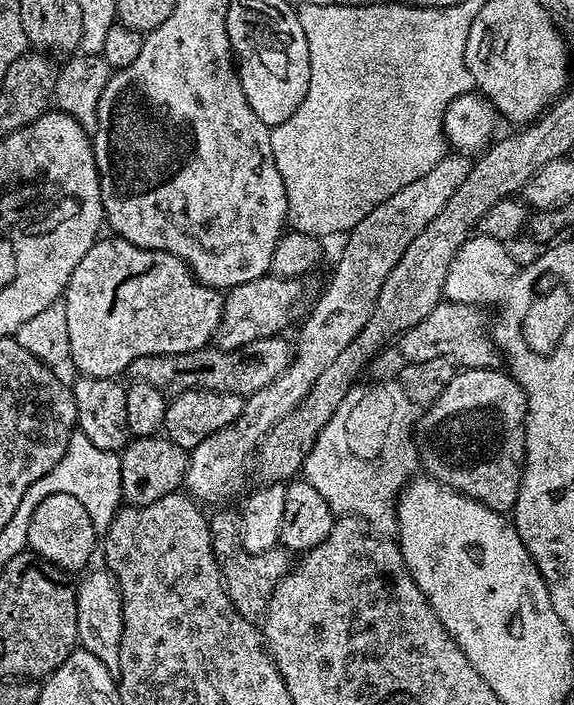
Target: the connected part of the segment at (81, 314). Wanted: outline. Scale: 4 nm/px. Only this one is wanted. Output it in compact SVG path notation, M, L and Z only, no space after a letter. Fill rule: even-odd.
M119 238L104 239L97 239L90 250L86 250L86 258L74 266L74 274L70 274L62 297L73 369L80 376L116 378L127 373L128 364L134 362L134 358L146 354L193 352L205 347L211 341L222 314L224 301L221 293L197 280L174 254L139 248Z

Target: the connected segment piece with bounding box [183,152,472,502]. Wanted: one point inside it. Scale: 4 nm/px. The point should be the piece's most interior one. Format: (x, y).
(373, 247)

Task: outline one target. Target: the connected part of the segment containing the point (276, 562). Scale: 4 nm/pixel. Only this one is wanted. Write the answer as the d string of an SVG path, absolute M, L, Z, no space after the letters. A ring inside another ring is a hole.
M235 511L228 512L225 516L215 517L213 515L209 519L208 529L224 592L230 598L234 610L238 610L238 614L242 614L242 618L253 622L259 621L268 610L268 600L272 597L268 590L275 588L272 585L274 578L278 574L282 574L282 570L289 572L292 568L293 553L283 546L277 546L262 554L256 554L256 566L254 566L254 554L250 554L240 545L240 518ZM250 566L256 568L256 572L250 572Z

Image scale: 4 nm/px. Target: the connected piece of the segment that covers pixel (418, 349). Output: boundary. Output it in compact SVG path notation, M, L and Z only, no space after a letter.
M445 299L418 326L404 333L402 343L404 352L397 346L384 349L370 364L371 370L377 372L377 377L395 377L405 364L430 362L430 358L443 358L451 360L453 365L461 369L466 368L494 368L499 369L502 364L502 353L492 340L490 320L484 317L485 309L474 304L455 304L452 300Z

